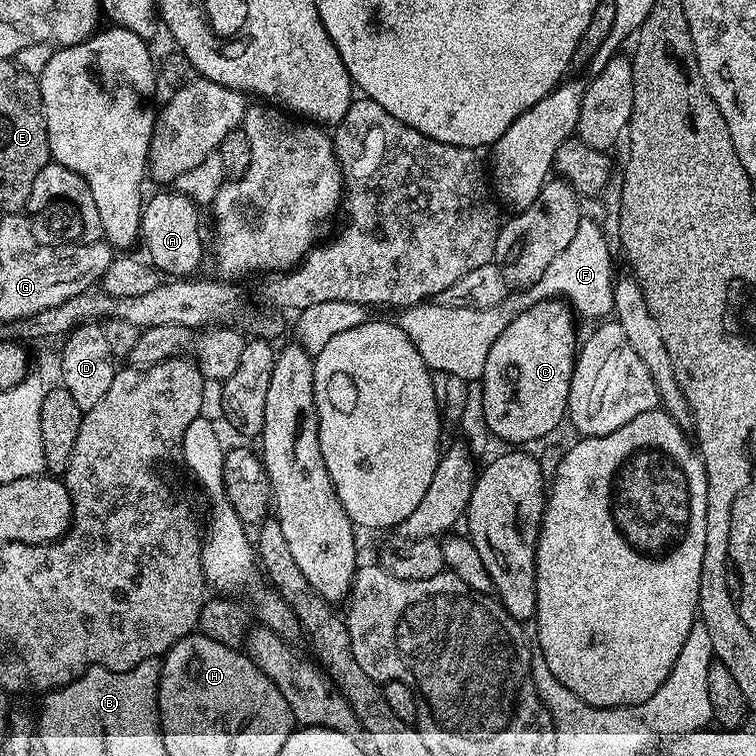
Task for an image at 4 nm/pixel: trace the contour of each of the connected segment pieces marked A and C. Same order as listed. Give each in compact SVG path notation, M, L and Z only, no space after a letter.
M160 190L157 196L149 195L140 216L140 236L147 259L161 273L169 272L172 278L188 278L200 264L204 252L204 236L200 233L201 209L188 196L175 190Z
M563 299L539 300L524 312L518 313L502 334L495 338L486 357L484 384L485 422L489 433L496 436L504 446L528 446L531 440L548 436L565 419L568 411L568 395L572 371L576 365L578 336L576 340L577 317Z

